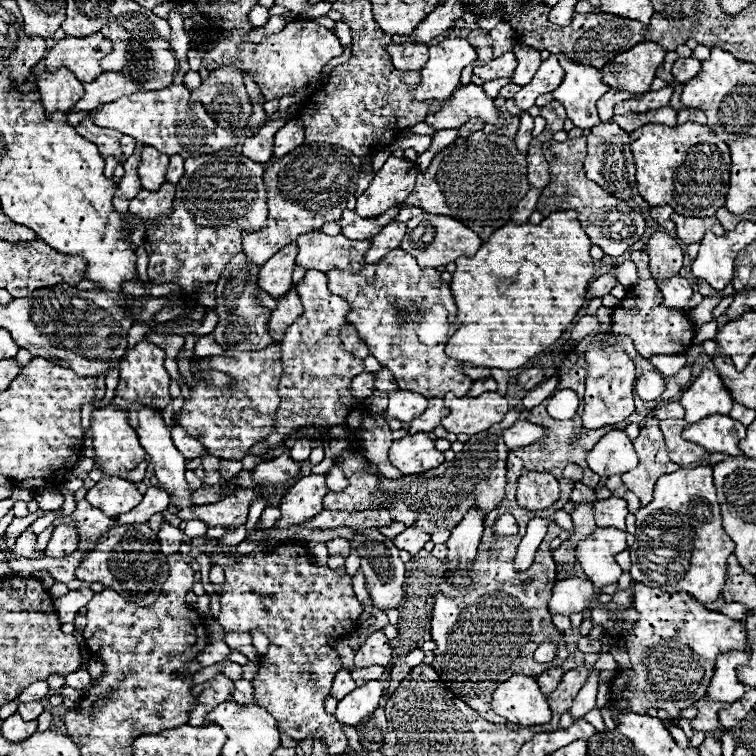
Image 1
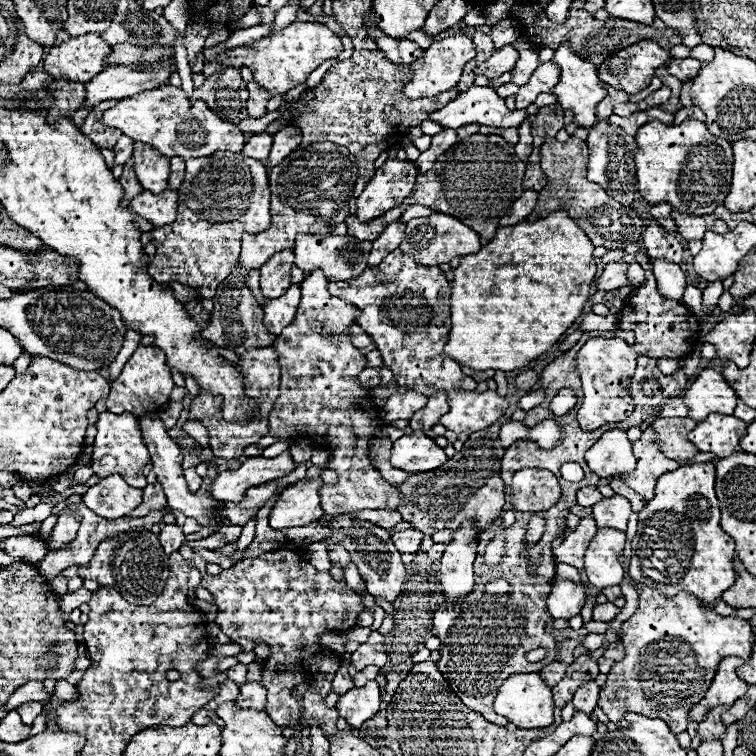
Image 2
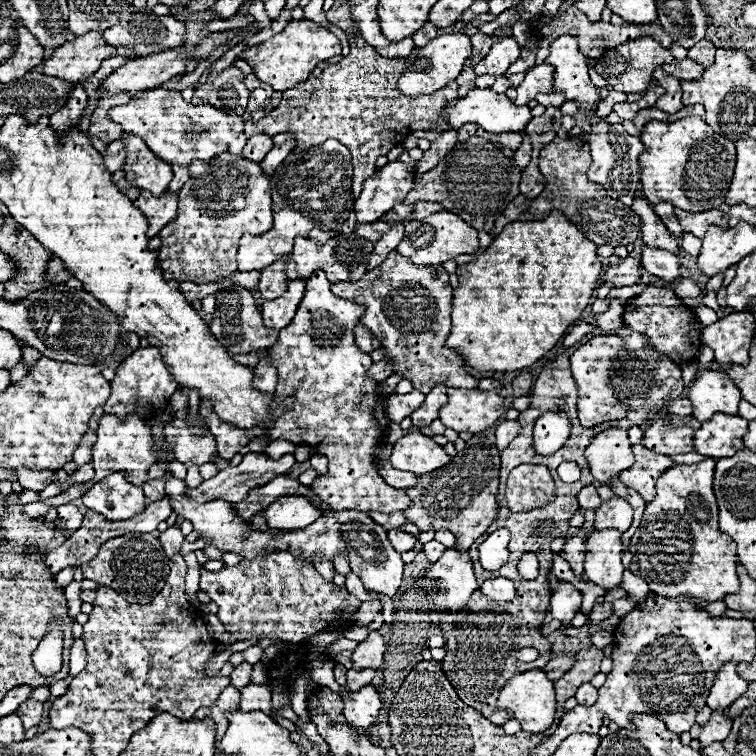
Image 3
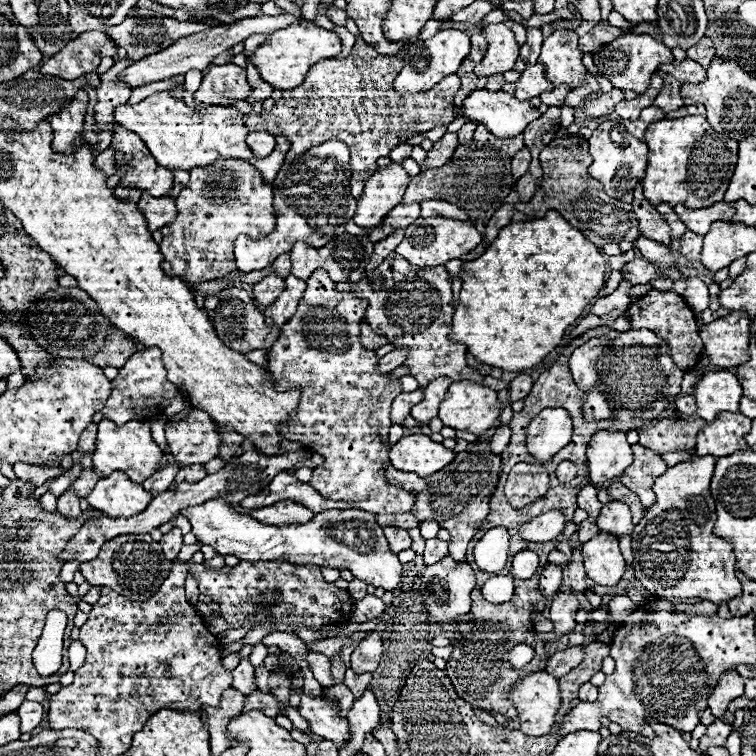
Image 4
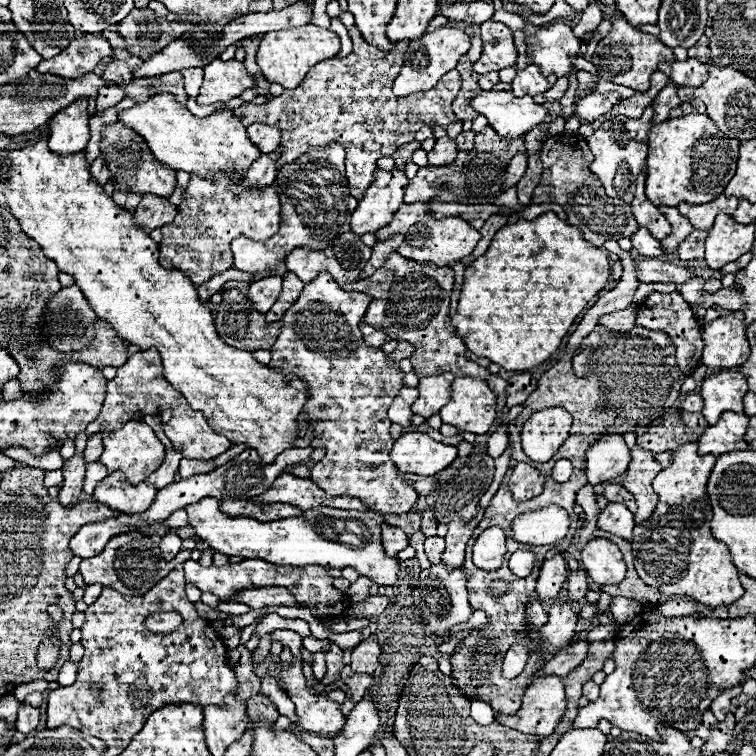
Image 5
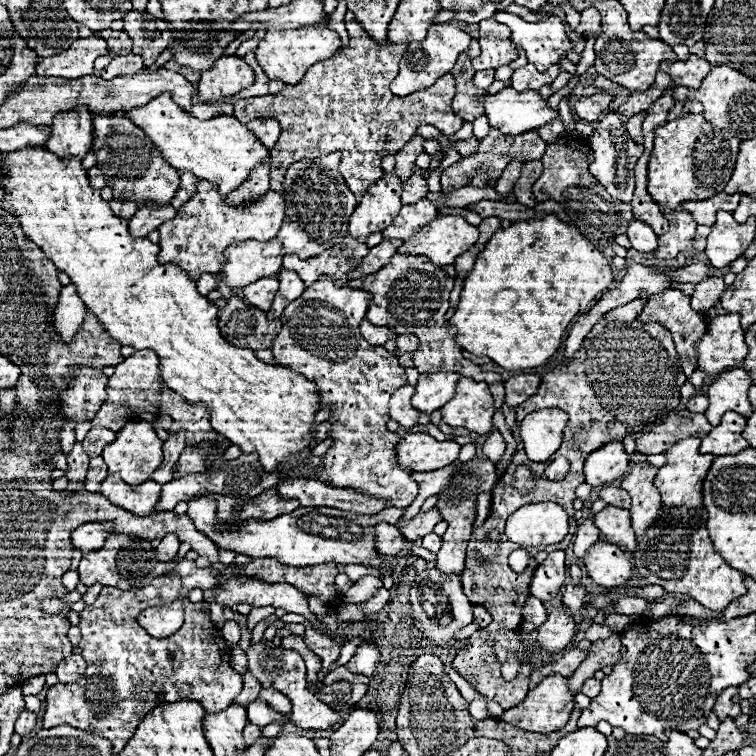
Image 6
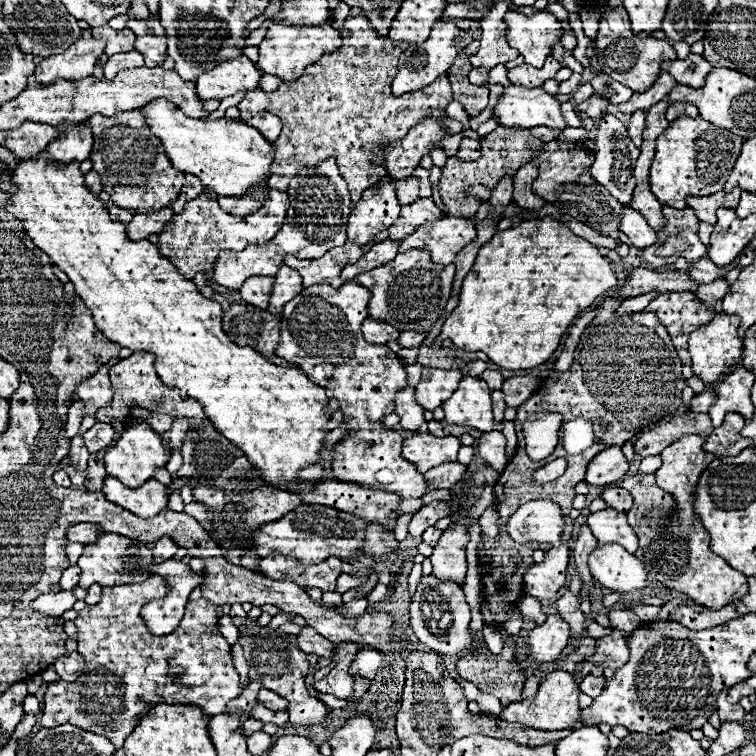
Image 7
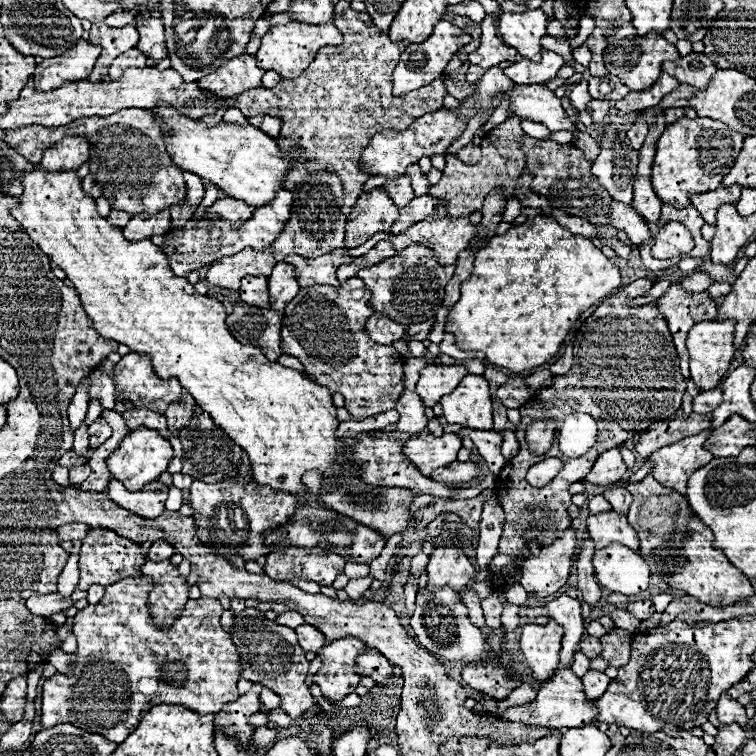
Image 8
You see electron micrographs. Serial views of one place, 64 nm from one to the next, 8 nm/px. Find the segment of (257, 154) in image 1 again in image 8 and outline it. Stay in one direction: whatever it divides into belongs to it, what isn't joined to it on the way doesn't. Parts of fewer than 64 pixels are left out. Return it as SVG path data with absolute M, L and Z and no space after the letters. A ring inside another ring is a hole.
M258 114L254 118L248 120L248 124L264 130L264 134L272 136L272 138L278 138L280 136L280 126L282 126L282 120L280 118L274 118L274 116L266 116L266 114Z

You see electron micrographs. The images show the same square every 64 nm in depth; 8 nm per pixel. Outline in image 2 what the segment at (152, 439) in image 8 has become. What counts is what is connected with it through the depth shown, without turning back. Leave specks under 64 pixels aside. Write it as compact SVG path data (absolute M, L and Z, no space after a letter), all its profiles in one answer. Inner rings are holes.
M100 412L96 420L96 440L94 440L94 454L92 454L92 470L98 478L106 478L110 474L120 474L130 486L144 488L148 482L142 476L144 466L150 462L148 448L142 444L142 434L138 428L138 420L134 414L114 414L114 412Z

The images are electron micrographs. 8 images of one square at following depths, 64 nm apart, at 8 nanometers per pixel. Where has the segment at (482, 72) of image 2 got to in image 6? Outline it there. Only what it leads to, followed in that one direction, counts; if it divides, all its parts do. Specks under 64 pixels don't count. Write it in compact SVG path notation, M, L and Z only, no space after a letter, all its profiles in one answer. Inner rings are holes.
M495 18L482 20L480 27L480 46L482 54L472 60L474 70L496 70L518 58L518 52L511 40L508 26Z

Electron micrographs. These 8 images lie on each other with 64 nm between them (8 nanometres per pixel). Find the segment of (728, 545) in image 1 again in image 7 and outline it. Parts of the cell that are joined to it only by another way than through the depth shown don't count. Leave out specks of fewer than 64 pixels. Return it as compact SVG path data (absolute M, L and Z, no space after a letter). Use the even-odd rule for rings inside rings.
M684 436L662 450L662 466L656 470L656 484L674 496L676 512L672 522L654 536L652 544L638 548L634 556L644 562L650 580L664 584L670 590L688 594L688 598L700 606L722 610L732 600L740 600L744 594L748 594L748 584L742 572L728 566L718 554L710 550L710 534L704 530L700 516L694 512L696 482L706 466L714 460L714 454L704 454L704 450L700 450L702 444L702 436Z

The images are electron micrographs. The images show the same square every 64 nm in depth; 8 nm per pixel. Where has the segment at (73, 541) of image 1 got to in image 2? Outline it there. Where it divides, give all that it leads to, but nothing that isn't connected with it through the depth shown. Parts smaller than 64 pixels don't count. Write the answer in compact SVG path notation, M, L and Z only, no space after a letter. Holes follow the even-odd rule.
M64 510L64 512L58 516L58 522L56 522L54 530L52 530L52 536L50 536L48 544L46 544L46 550L56 552L56 550L60 550L62 546L70 544L70 542L76 538L78 526L80 526L80 522L78 522L76 516L72 514L72 510Z

